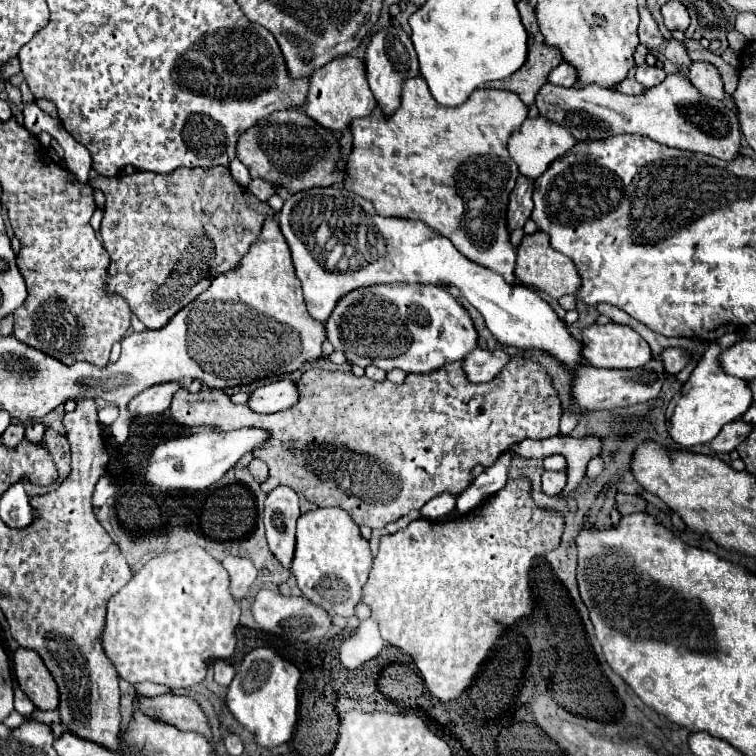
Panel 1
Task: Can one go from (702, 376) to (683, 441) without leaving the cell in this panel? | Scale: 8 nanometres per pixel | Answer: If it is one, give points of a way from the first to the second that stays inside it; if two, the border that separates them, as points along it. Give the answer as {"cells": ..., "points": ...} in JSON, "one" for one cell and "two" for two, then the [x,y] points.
{"cells":"one","points":[[708,388],[693,426],[682,437]]}

